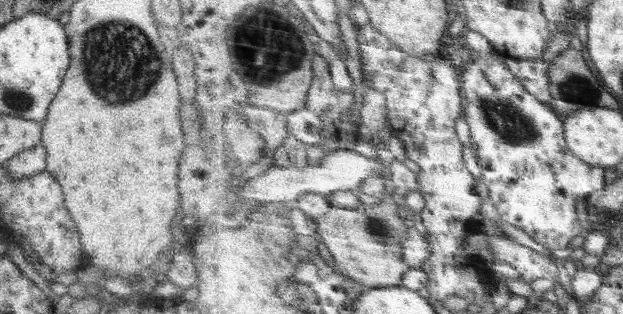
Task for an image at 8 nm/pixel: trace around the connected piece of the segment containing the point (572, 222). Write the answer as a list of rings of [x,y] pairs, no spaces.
[[[506,55],[482,56],[464,70],[465,114],[471,130],[472,148],[483,169],[482,181],[488,186],[491,202],[502,219],[521,228],[548,249],[566,248],[576,237],[582,237],[578,220],[578,202],[584,202],[596,190],[606,188],[606,169],[578,158],[567,142],[564,115],[553,104],[536,98],[512,72]]]

